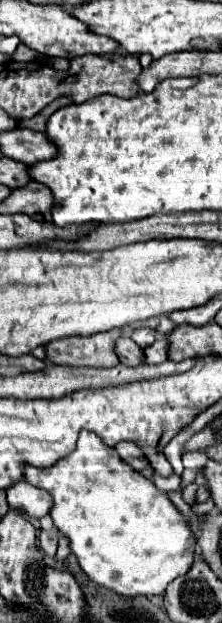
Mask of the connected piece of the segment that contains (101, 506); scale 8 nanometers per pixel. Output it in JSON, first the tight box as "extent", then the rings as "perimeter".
{"extent":[25,431,195,595],"perimeter":[[[81,431],[77,447],[67,457],[59,459],[51,467],[33,467],[25,463],[25,481],[45,489],[53,497],[51,519],[61,535],[69,539],[71,551],[77,555],[77,561],[85,575],[97,585],[111,589],[119,595],[161,595],[165,587],[179,575],[185,575],[195,559],[195,547],[191,543],[191,529],[169,497],[159,491],[147,477],[133,471],[99,435],[91,431]]]}

